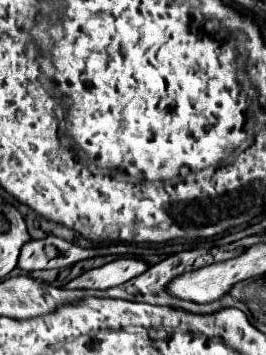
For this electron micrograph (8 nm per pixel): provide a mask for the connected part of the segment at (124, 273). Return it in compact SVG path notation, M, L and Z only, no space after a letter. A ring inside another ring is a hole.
M115 259L103 267L85 271L77 279L63 285L63 289L109 289L141 275L145 269L147 263L139 259Z

